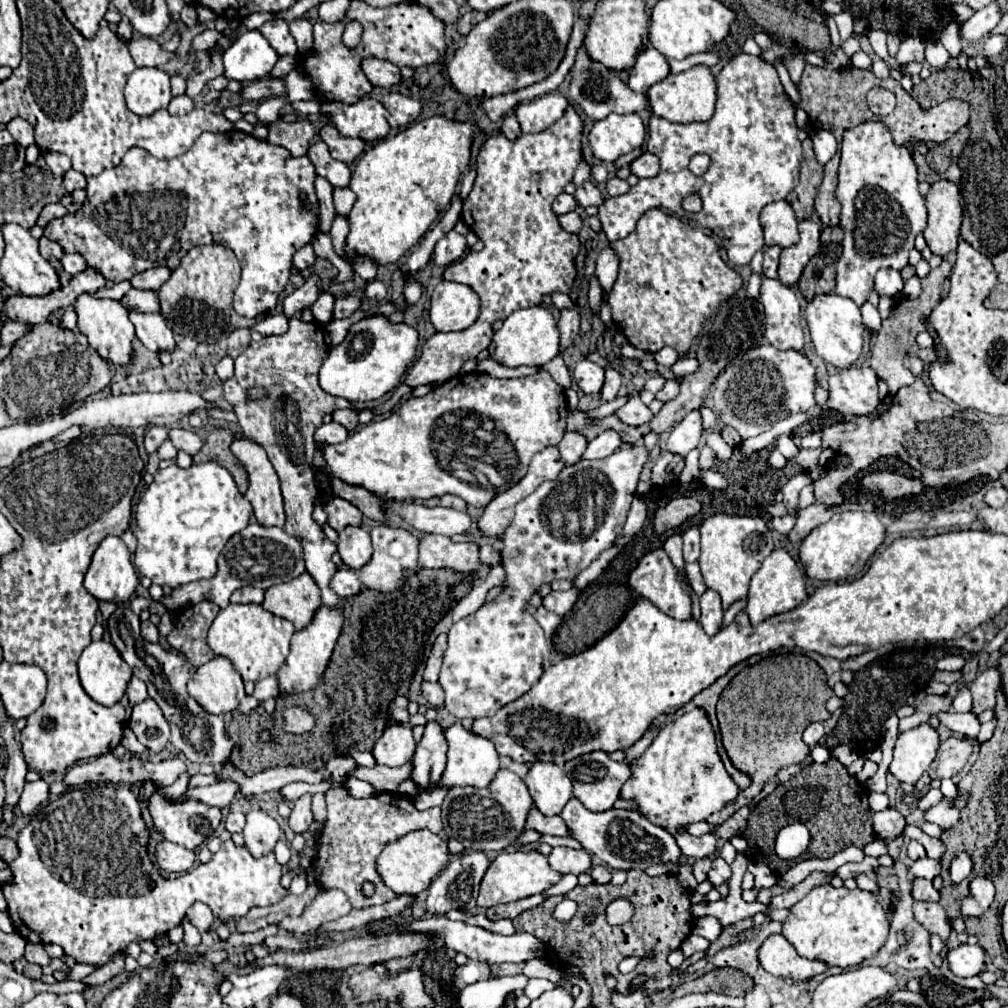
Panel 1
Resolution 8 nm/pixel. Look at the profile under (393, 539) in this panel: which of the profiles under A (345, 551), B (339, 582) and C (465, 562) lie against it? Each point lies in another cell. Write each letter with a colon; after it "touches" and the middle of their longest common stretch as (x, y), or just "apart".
A: touches (372, 551)
B: touches (358, 579)
C: touches (418, 553)

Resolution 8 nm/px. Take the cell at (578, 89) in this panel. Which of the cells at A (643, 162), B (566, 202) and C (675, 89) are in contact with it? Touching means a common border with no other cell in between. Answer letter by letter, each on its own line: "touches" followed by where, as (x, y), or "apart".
A: apart
B: apart
C: touches (647, 99)

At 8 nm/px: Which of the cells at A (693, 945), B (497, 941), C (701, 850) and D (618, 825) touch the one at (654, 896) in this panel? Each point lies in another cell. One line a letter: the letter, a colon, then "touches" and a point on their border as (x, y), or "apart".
A: touches (684, 939)
B: touches (536, 938)
C: apart
D: touches (637, 869)

